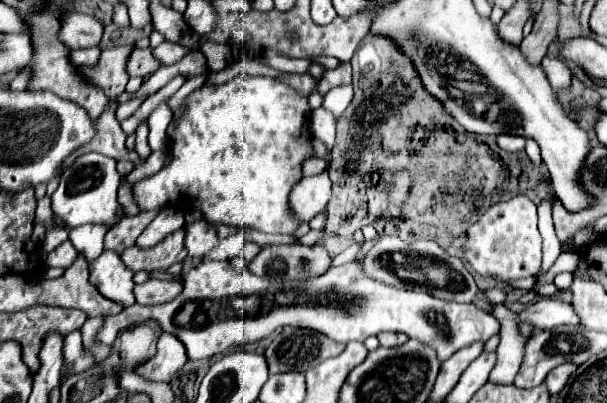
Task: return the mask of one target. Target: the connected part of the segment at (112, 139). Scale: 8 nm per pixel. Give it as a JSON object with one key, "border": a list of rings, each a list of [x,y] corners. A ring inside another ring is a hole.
{"border":[[[113,104],[107,108],[103,114],[95,120],[95,130],[97,130],[97,138],[93,138],[93,142],[85,144],[83,148],[77,149],[65,162],[61,170],[59,170],[59,176],[73,165],[73,162],[83,154],[89,152],[97,152],[105,154],[105,156],[111,156],[113,160],[129,160],[133,162],[135,166],[141,164],[141,156],[137,154],[137,150],[127,150],[125,148],[125,134],[119,126],[115,117],[117,105]]]}

